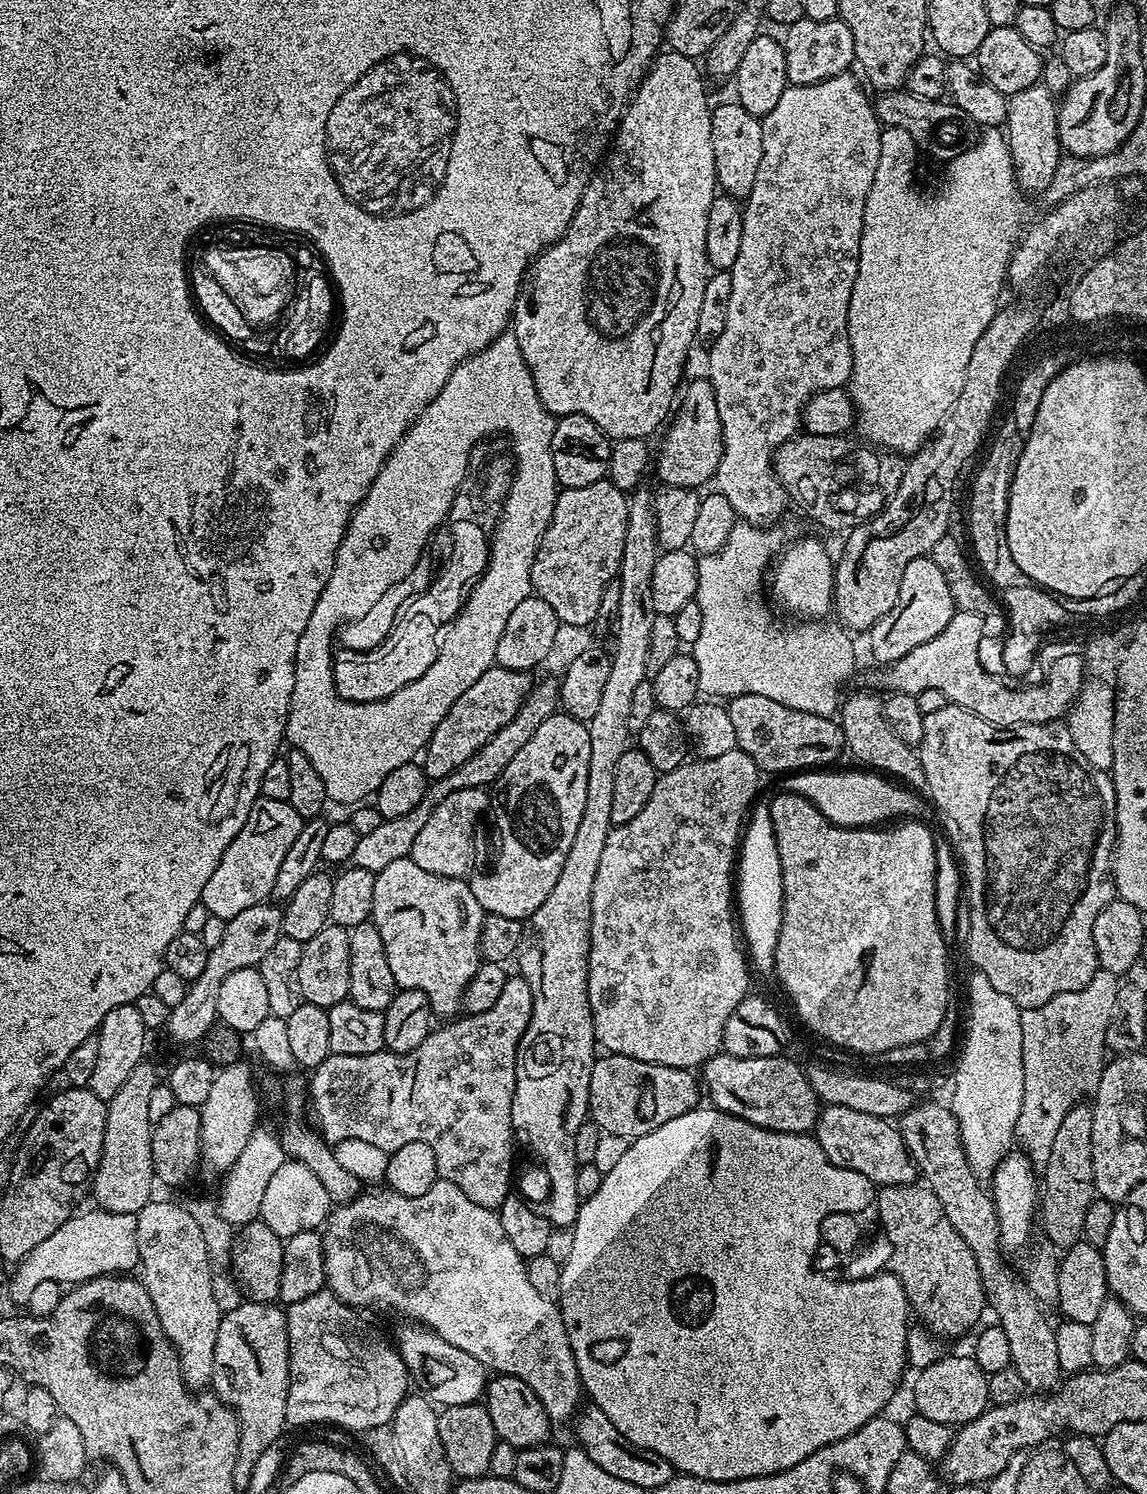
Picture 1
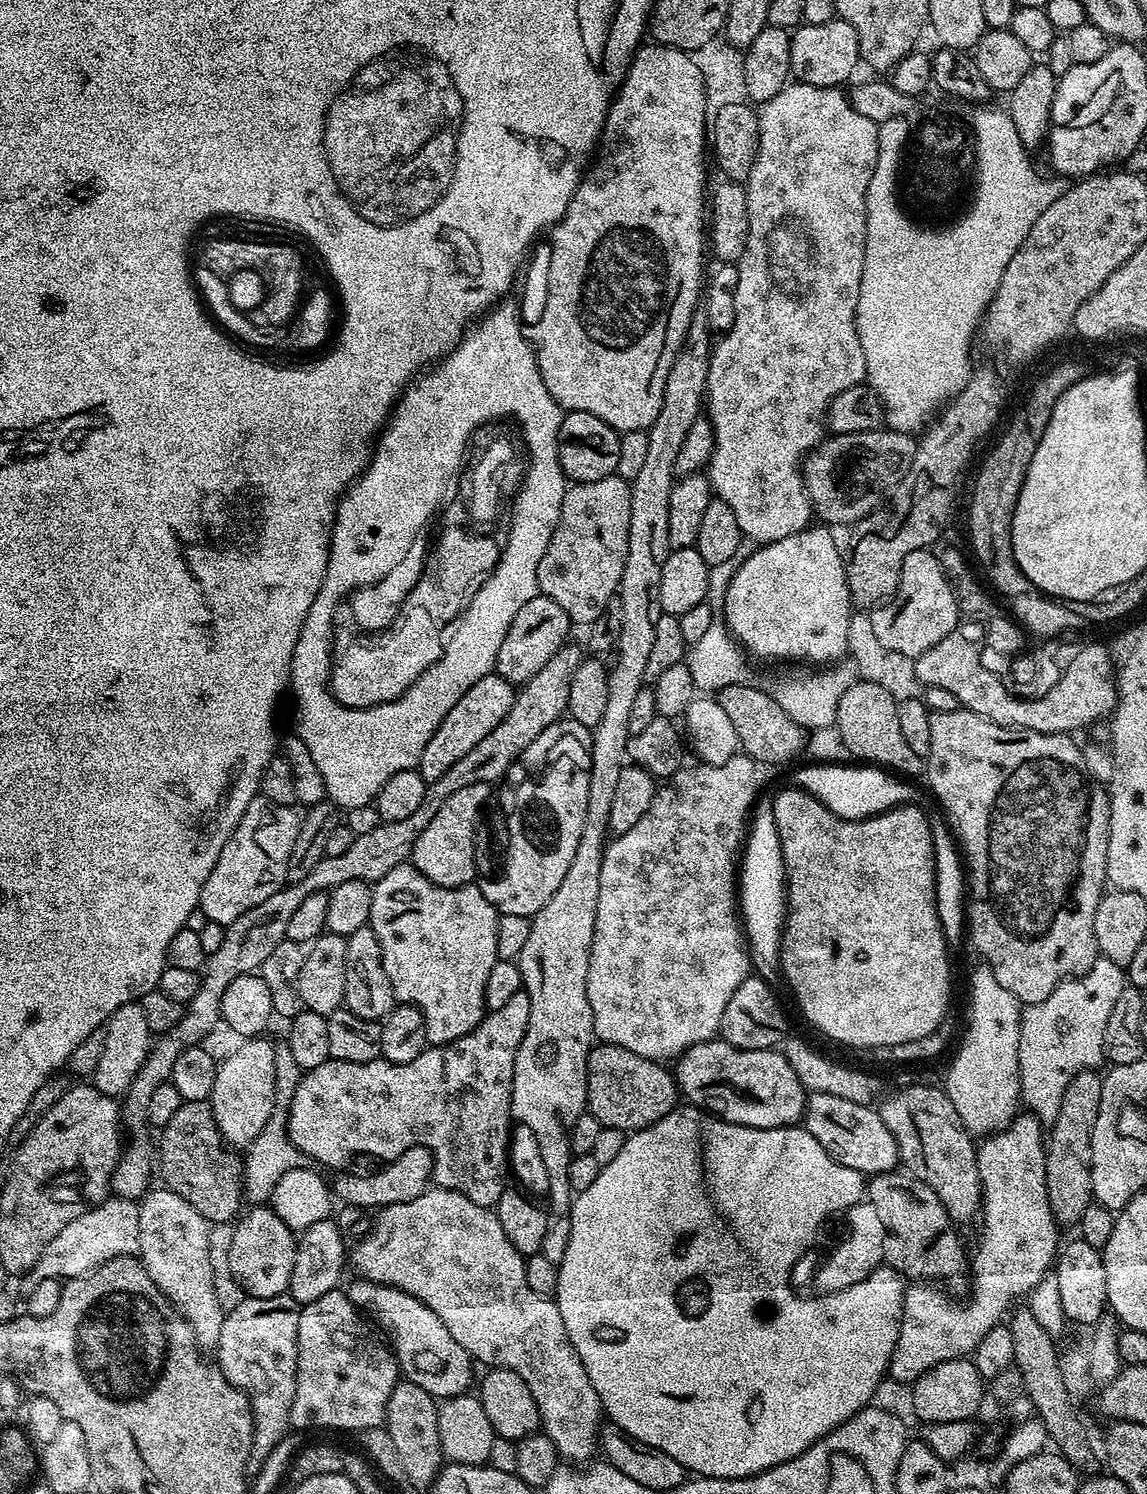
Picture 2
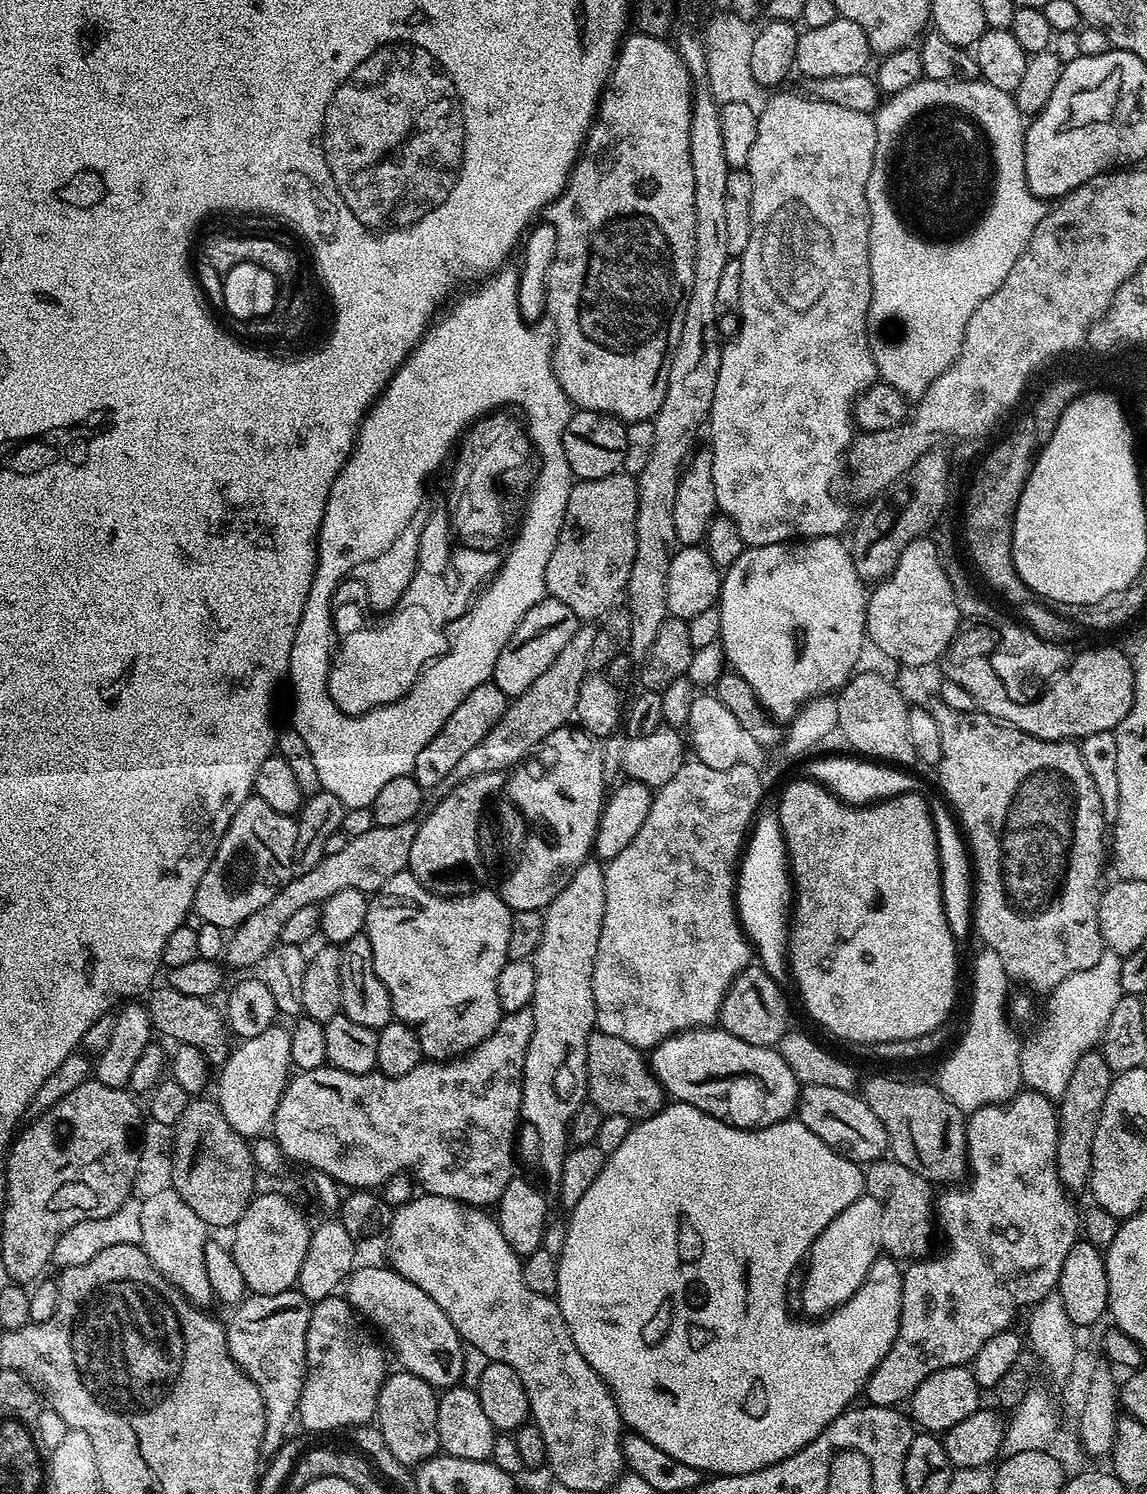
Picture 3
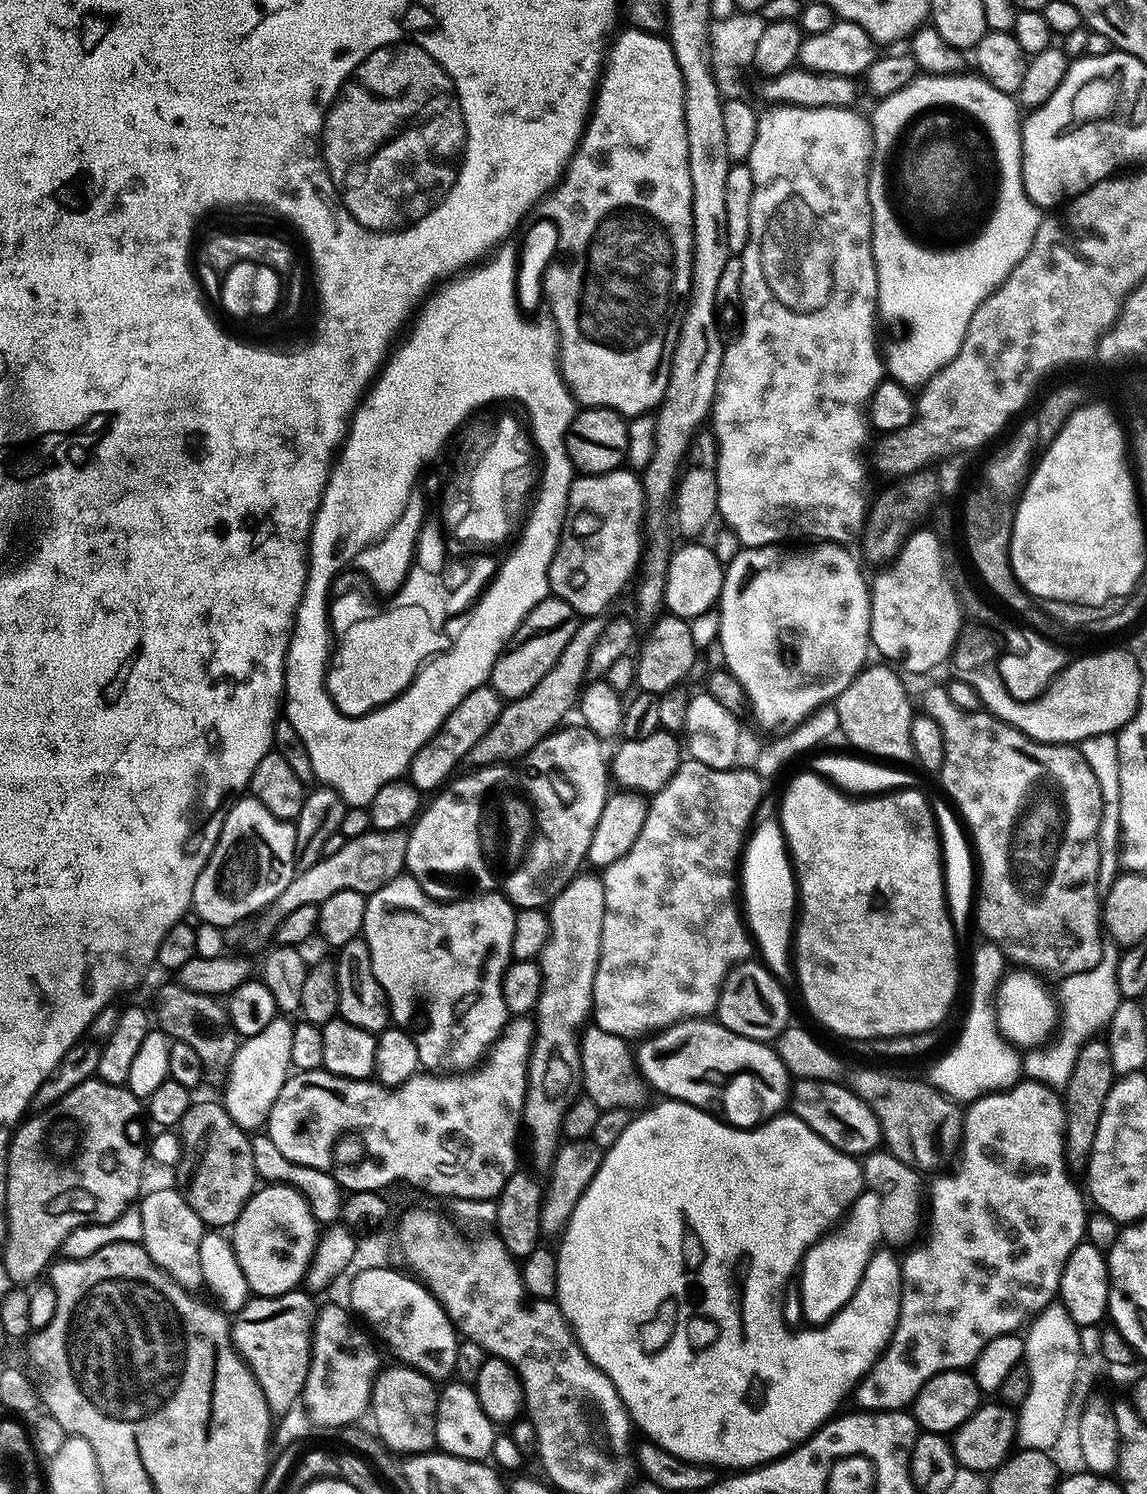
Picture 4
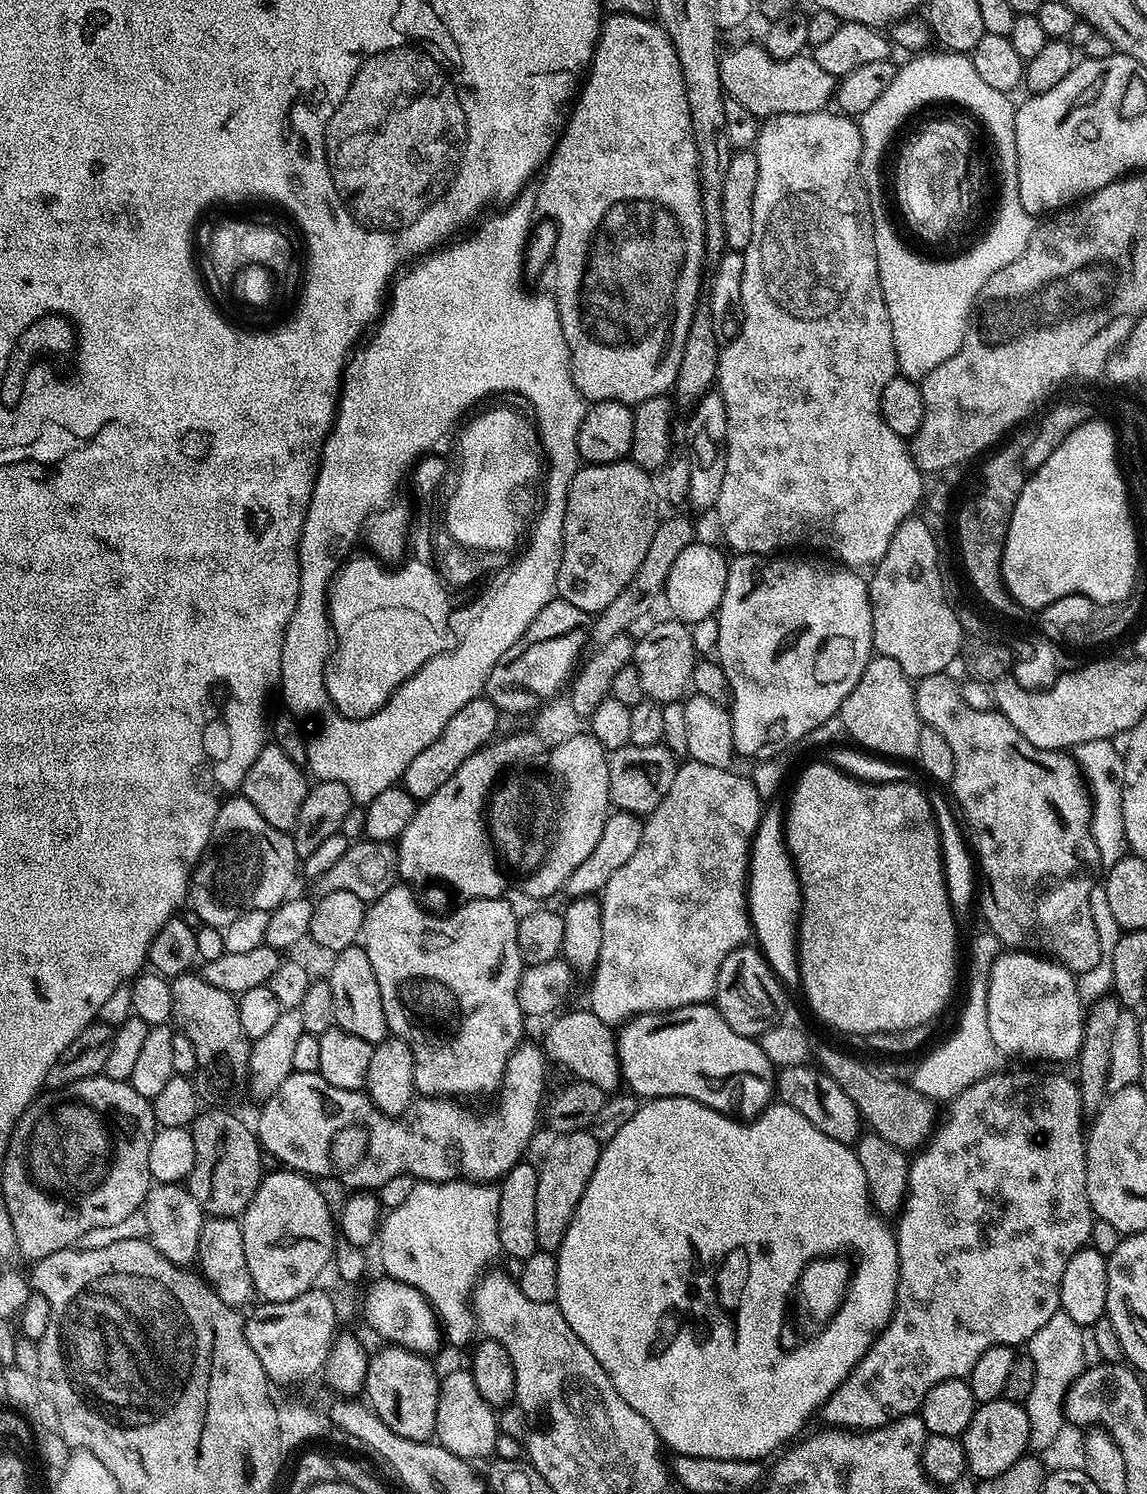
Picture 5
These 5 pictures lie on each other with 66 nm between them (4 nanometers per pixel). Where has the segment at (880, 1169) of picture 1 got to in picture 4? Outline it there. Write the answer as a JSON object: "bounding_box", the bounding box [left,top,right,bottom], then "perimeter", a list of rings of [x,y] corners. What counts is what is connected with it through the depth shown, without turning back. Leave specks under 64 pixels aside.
{"bounding_box":[790,1079,882,1158],"perimeter":[[[793,1079],[790,1084],[790,1112],[806,1122],[818,1138],[830,1142],[830,1146],[847,1156],[863,1158],[881,1147],[882,1137],[874,1112],[843,1083]]]}

